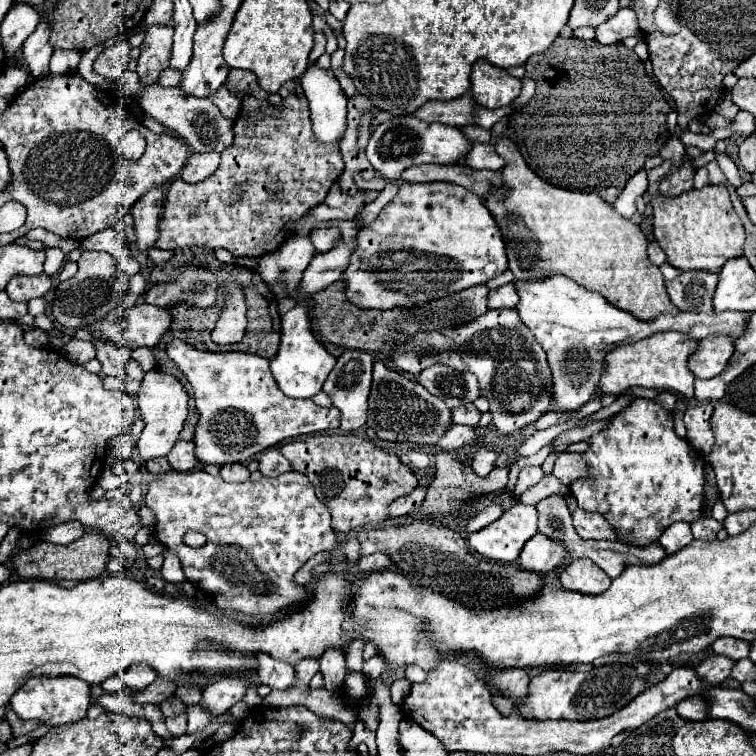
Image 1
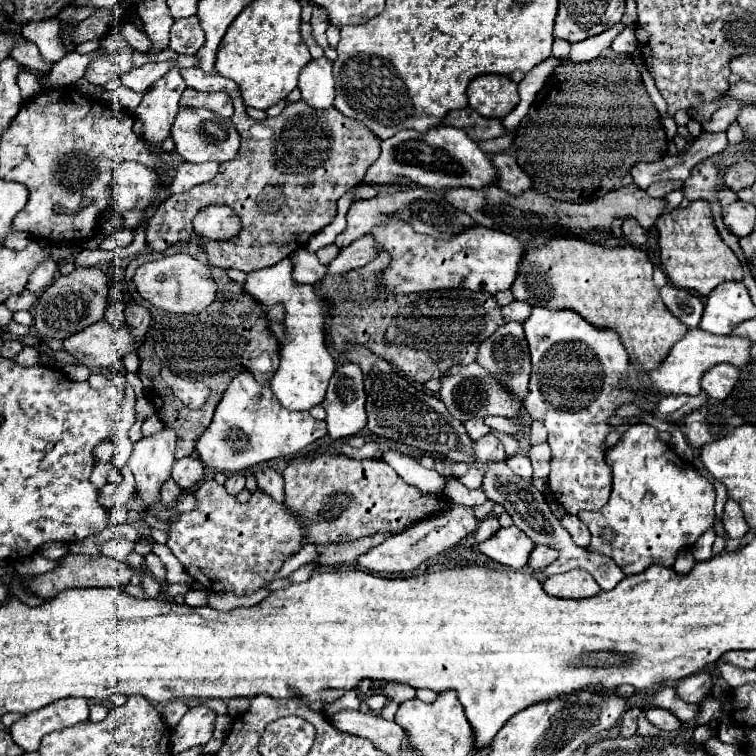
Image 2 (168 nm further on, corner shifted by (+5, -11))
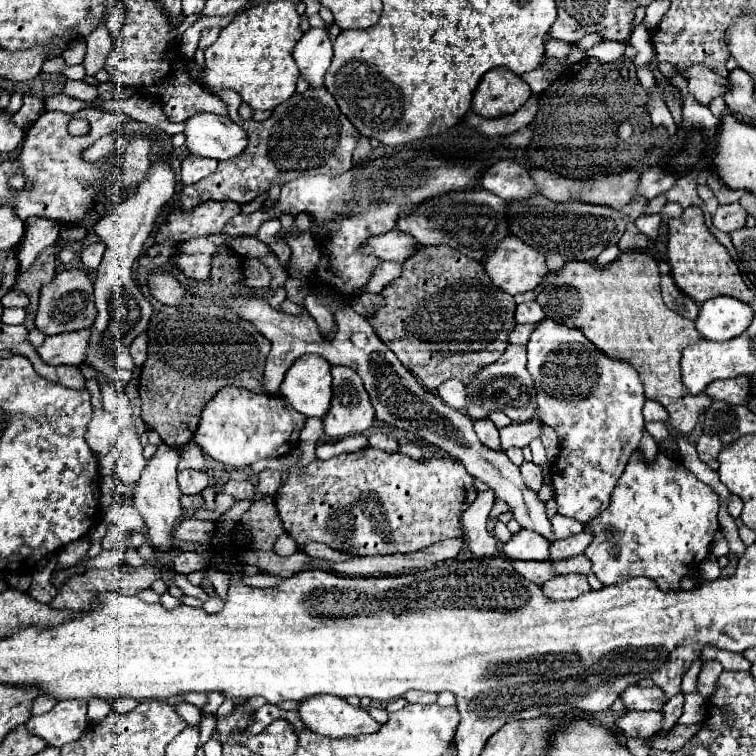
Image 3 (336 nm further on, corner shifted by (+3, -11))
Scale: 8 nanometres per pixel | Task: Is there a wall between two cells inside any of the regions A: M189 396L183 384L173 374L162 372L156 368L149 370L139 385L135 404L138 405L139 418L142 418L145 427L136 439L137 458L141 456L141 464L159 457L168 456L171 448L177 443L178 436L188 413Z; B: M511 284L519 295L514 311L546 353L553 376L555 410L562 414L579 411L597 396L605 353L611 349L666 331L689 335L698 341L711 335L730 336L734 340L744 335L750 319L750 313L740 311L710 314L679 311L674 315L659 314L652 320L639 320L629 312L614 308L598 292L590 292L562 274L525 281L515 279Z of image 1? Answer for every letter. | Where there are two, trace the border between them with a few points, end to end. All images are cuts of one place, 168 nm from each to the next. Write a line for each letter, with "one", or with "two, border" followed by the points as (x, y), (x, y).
A: one
B: one

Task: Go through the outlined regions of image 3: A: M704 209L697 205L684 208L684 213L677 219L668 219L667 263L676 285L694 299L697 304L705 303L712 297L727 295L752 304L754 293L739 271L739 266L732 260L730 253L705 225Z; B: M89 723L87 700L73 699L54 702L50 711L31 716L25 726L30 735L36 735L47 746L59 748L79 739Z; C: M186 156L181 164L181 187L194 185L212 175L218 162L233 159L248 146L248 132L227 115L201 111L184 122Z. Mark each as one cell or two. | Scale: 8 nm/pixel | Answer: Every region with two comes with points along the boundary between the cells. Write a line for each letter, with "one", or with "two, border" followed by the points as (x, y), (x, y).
A: one
B: one
C: two, border (186, 153), (215, 158), (218, 161)

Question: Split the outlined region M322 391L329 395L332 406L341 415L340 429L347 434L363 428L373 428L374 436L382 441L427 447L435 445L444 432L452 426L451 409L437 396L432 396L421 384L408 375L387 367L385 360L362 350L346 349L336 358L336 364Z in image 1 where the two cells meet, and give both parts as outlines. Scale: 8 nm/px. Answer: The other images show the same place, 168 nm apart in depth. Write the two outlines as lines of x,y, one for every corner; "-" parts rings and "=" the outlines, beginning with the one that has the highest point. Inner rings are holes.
346,349
343,354
336,358
335,367
323,385
322,391
329,395
332,406
340,412
340,429
347,434
365,428
368,420
368,396
370,387
372,387
372,372
376,360
378,360
377,356
370,352
=
385,360
375,361
372,372
372,387
368,396
368,420
365,428
373,428
374,436
382,441
407,445
427,447
435,445
444,432
452,426
451,409
437,396
432,396
421,384
408,375
396,372
387,367

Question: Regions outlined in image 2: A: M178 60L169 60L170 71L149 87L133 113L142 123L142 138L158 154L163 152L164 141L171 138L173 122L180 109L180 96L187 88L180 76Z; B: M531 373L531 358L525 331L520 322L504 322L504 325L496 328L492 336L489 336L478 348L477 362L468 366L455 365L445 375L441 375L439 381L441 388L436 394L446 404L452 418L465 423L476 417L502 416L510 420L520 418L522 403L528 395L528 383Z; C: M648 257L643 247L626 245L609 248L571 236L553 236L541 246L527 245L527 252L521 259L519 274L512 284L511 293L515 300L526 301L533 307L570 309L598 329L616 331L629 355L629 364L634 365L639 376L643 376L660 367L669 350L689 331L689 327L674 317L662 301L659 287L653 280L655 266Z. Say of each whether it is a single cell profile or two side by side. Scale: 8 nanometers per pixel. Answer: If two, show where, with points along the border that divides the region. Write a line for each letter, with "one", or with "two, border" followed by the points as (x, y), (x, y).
A: one
B: two, border (476, 362), (499, 379), (522, 402)
C: one

